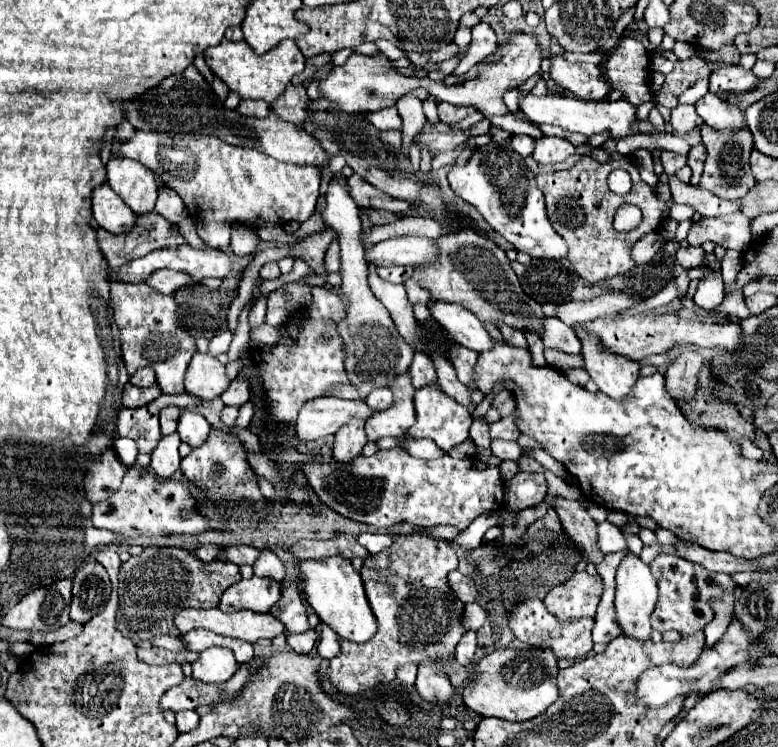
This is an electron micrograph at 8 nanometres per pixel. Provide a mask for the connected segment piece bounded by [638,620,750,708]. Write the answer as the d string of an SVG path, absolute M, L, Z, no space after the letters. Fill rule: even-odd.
M732 620L726 634L712 648L704 650L694 666L676 668L672 664L664 664L664 666L646 670L638 682L638 700L646 706L656 708L656 706L664 706L678 694L688 694L690 690L698 690L700 696L704 696L708 692L708 688L712 686L712 680L716 680L716 676L720 676L720 672L726 672L728 668L748 660L748 650L750 650L750 634L742 628L742 624L738 620Z

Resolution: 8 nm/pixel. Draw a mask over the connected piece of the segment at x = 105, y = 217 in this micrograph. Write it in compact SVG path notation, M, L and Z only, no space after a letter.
M106 182L92 190L92 214L98 226L112 234L124 234L132 230L140 218L132 212L132 208L128 208L128 204L124 204L124 200L120 200L120 196L116 196L116 192L112 192Z

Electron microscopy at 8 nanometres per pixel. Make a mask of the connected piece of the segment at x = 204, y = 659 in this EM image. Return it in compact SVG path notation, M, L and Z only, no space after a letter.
M206 648L198 654L198 660L192 662L192 676L200 678L204 682L226 682L234 676L238 668L238 662L234 658L234 652L228 648Z

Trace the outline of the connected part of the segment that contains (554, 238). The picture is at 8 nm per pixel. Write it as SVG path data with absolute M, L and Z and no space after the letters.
M480 148L472 152L464 166L452 164L448 170L448 182L452 190L466 202L474 204L476 210L486 218L486 222L508 242L514 244L518 252L532 258L566 260L568 246L562 236L556 234L548 222L544 208L544 194L536 188L534 174L522 162L514 160L512 152L506 148Z

